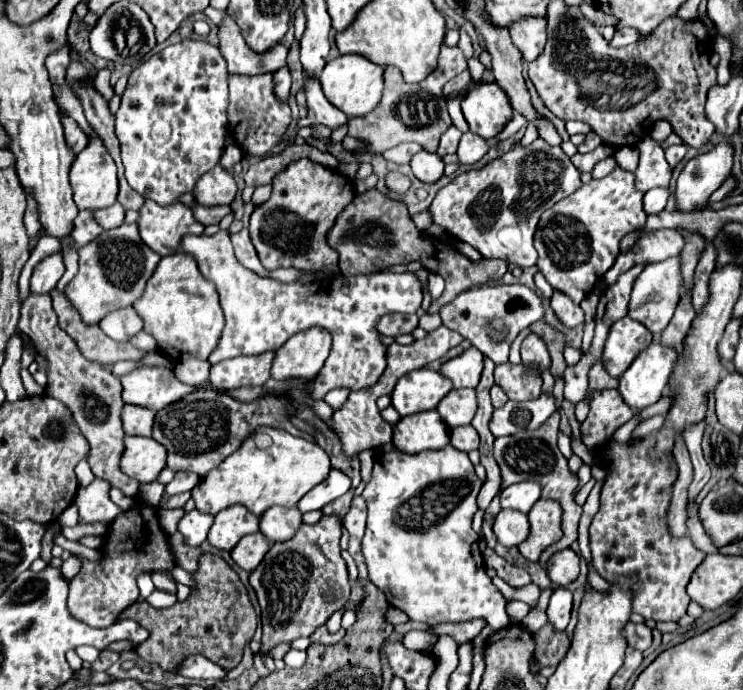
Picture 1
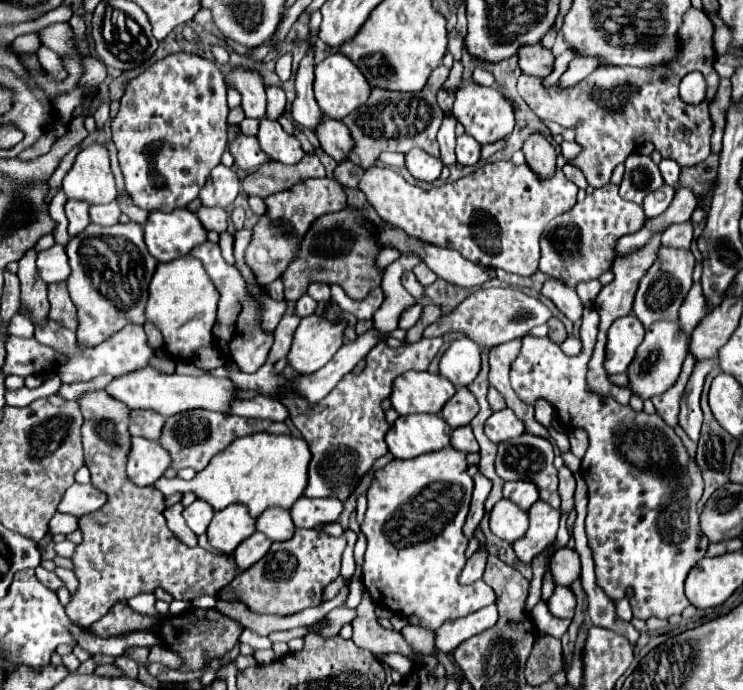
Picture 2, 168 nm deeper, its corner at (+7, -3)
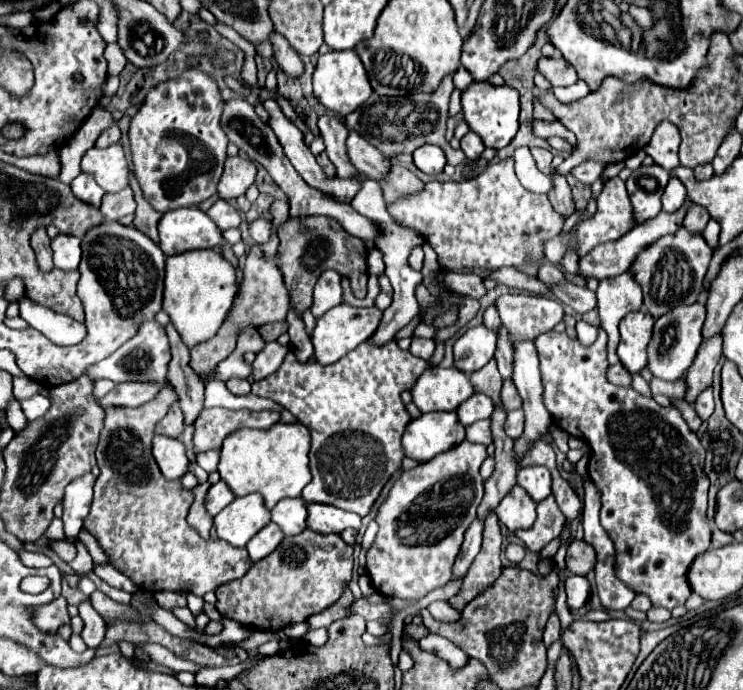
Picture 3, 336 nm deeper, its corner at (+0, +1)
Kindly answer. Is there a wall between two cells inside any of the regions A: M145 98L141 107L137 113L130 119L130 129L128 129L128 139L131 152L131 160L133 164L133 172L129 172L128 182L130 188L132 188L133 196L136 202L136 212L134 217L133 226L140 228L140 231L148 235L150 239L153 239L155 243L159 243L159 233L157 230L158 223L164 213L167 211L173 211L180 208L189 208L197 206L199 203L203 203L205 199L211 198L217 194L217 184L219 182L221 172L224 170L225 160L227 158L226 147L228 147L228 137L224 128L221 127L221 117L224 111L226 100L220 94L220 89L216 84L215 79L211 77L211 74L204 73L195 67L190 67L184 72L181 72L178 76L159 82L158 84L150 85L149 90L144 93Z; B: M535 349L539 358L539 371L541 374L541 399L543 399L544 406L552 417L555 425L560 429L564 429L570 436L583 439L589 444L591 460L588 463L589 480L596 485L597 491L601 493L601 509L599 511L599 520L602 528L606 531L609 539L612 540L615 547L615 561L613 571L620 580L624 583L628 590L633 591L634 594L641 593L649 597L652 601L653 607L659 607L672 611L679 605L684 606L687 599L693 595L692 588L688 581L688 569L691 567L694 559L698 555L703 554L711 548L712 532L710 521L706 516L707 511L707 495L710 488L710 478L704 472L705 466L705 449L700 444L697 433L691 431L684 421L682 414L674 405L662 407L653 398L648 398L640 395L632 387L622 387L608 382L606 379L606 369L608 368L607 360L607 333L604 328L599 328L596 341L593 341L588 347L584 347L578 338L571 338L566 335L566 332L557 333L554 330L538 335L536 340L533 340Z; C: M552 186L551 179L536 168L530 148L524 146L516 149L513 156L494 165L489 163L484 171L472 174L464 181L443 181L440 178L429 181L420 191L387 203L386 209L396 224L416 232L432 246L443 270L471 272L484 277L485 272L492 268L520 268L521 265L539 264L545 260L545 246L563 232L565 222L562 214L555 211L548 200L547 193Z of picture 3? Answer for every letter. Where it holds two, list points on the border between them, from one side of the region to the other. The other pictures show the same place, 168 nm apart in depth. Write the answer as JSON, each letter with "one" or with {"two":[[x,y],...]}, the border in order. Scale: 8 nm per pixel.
{"A":{"two":[[133,172],[142,195],[162,214]]},"B":"one","C":{"two":[[513,156],[514,171],[519,182],[534,192],[546,194]]}}

